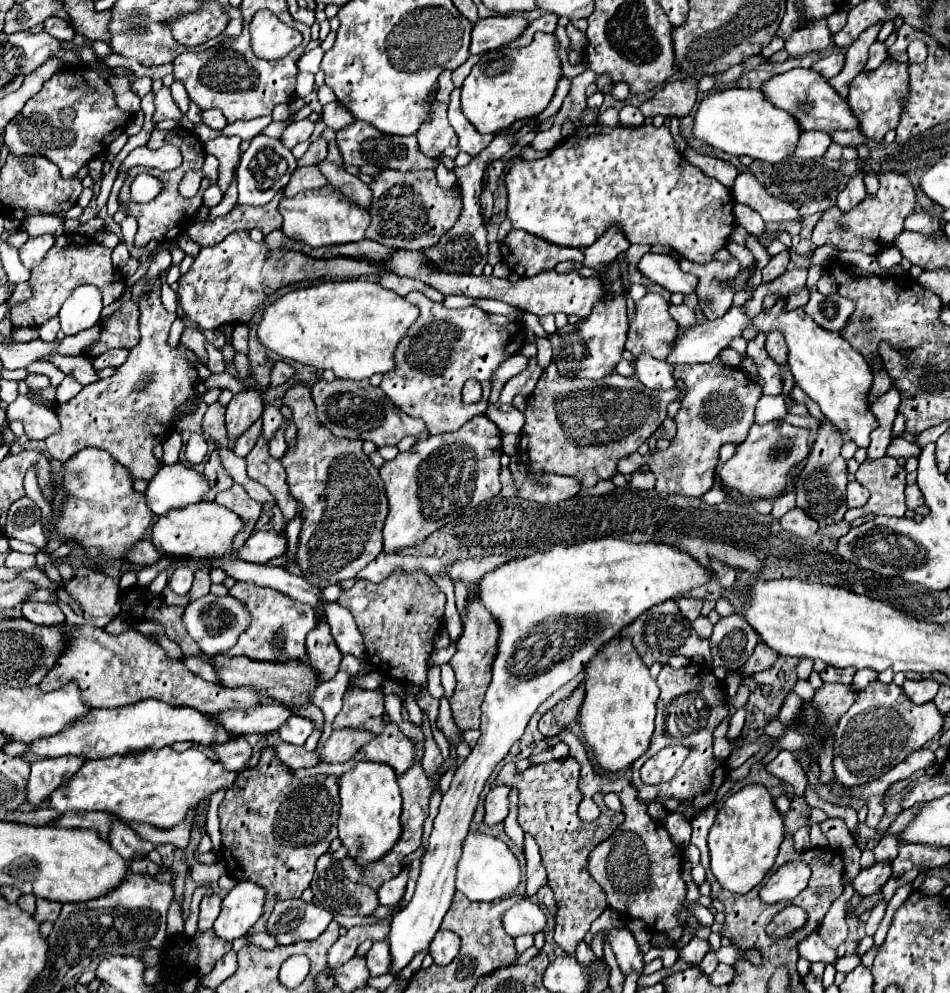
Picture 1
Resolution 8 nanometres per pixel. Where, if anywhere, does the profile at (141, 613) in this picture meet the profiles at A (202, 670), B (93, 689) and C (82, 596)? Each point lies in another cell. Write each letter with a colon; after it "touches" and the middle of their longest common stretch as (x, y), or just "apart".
A: touches (195, 657)
B: touches (118, 633)
C: touches (120, 604)

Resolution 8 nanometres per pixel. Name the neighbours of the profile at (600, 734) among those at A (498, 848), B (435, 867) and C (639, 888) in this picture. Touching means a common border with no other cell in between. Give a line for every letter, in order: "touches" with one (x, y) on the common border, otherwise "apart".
A: apart
B: touches (600, 649)
C: touches (601, 772)

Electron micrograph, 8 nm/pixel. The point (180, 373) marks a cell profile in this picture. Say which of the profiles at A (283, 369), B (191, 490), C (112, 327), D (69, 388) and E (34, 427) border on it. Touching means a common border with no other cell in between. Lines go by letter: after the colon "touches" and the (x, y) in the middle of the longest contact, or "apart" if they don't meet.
A: apart
B: touches (156, 473)
C: touches (138, 329)
D: touches (71, 398)
E: touches (59, 423)

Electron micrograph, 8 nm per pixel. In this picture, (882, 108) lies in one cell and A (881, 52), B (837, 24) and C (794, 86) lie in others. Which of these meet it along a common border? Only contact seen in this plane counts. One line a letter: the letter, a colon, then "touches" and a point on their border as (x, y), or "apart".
A: touches (878, 65)
B: apart
C: touches (853, 111)

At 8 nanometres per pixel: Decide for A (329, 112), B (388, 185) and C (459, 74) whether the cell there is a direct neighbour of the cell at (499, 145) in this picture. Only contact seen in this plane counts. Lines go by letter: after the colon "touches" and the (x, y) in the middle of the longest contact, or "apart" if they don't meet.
A: apart
B: touches (452, 225)
C: apart

